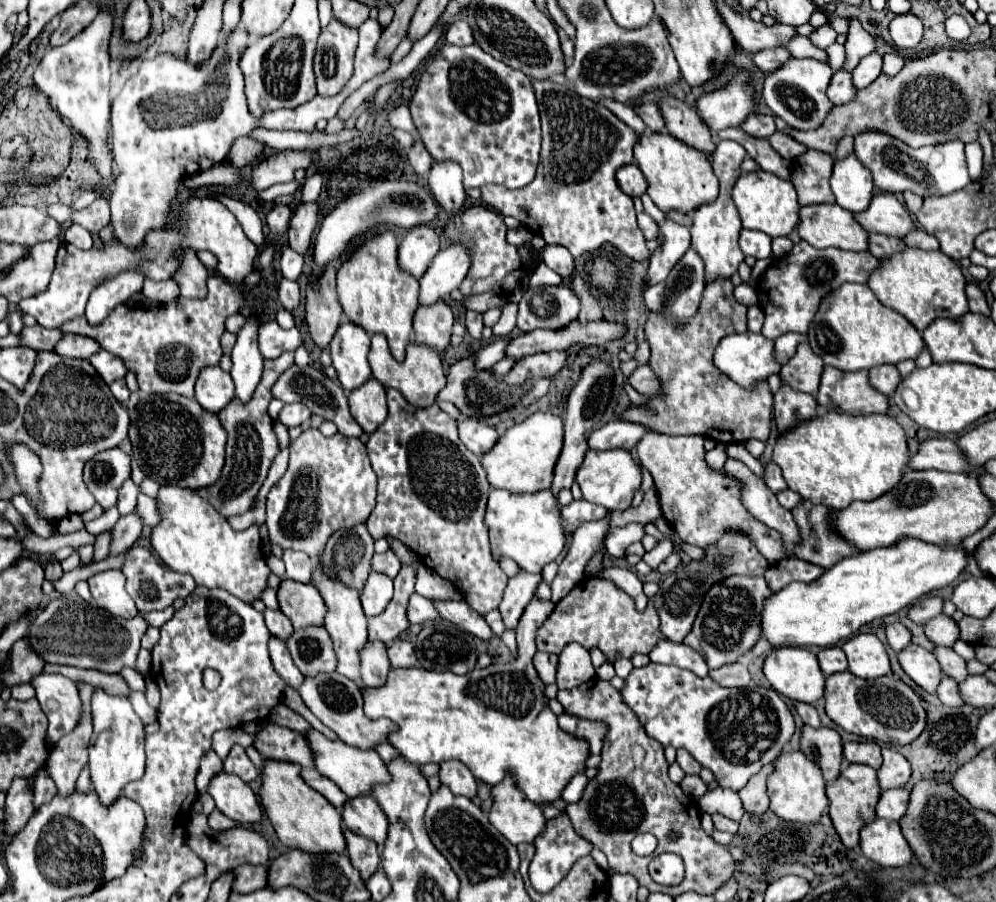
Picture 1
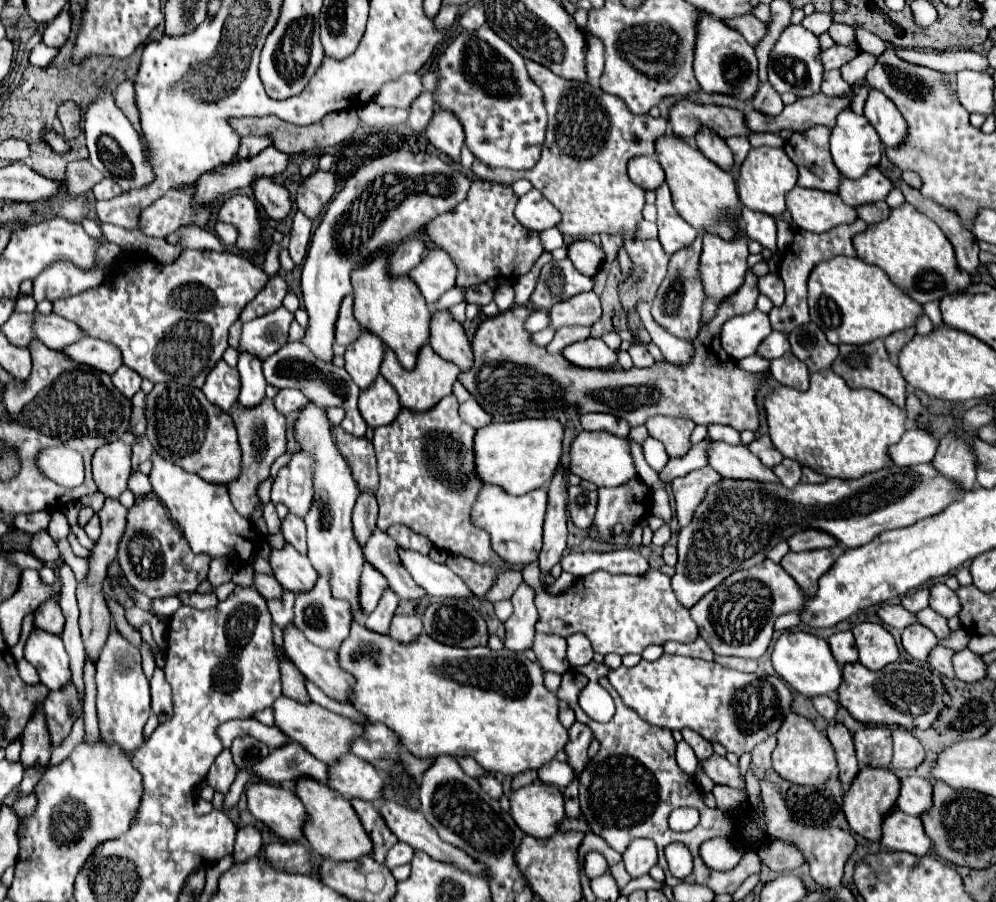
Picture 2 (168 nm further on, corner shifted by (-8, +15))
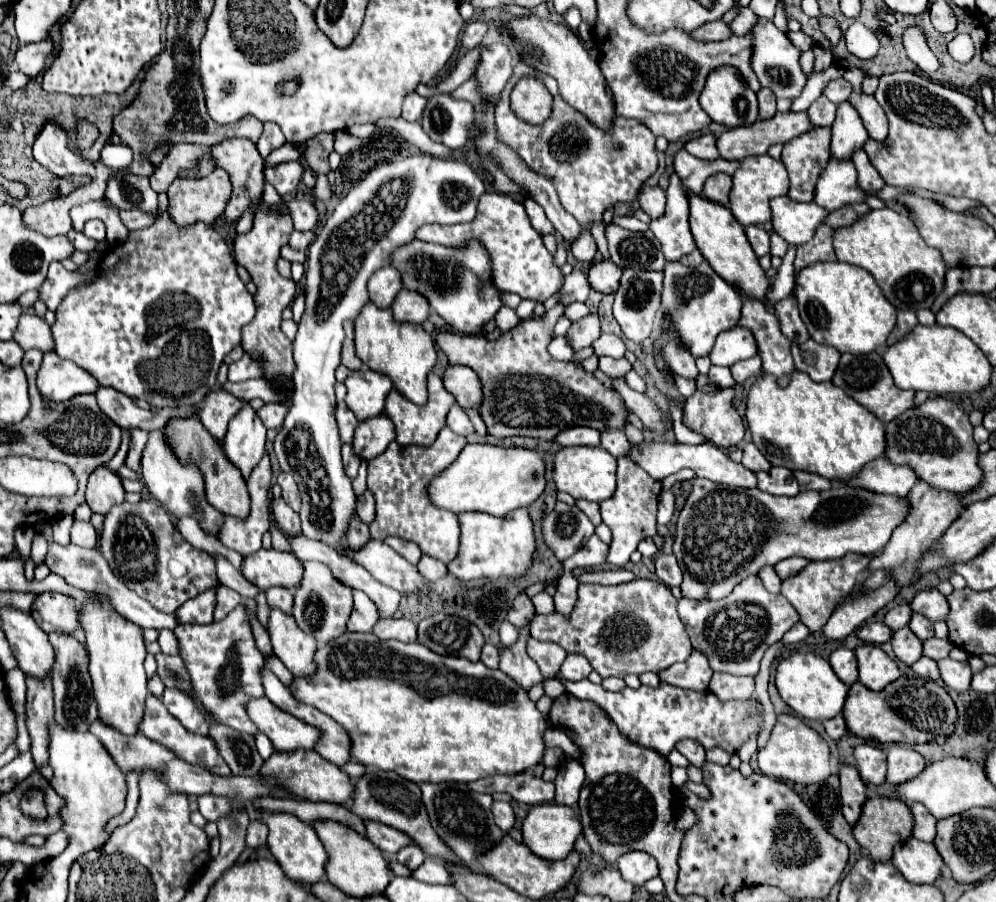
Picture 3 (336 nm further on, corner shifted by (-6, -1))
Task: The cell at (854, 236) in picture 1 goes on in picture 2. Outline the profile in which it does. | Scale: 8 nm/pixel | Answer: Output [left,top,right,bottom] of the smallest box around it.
[786,186,856,232]

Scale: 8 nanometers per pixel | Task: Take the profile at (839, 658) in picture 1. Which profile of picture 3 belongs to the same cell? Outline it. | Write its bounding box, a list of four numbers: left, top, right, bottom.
[830,648,858,684]

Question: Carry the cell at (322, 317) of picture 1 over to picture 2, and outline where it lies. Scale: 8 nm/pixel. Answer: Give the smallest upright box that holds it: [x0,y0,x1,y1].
[336,296,360,346]

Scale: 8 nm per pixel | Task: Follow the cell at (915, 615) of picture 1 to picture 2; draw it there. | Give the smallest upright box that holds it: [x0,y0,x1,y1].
[900,588,928,614]

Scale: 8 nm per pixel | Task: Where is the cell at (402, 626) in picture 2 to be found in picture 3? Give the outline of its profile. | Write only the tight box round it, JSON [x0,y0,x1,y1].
[374,620,416,642]

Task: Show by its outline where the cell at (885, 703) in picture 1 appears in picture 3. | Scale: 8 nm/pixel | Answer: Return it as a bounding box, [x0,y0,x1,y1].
[844,678,956,744]

